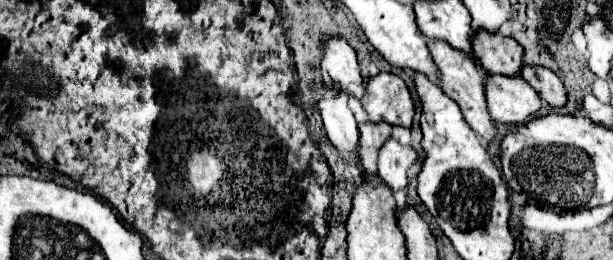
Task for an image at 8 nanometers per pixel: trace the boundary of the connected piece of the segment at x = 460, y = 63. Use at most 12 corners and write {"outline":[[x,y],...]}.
{"outline":[[428,40],[442,92],[484,140],[496,138],[486,80],[468,56]]}

